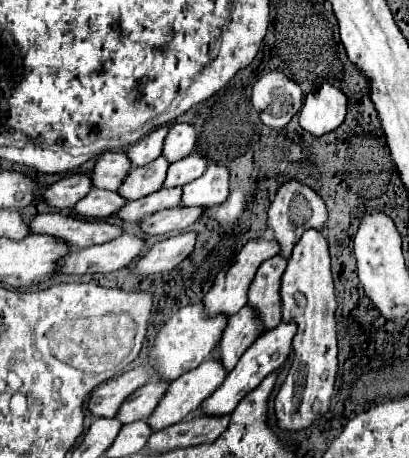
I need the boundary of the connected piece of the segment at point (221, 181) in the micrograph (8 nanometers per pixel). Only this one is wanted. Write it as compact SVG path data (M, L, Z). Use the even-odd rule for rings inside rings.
M210 165L202 177L182 187L182 207L214 207L228 197L228 169Z

